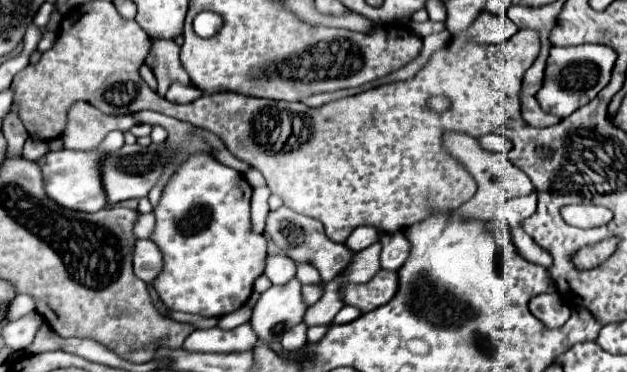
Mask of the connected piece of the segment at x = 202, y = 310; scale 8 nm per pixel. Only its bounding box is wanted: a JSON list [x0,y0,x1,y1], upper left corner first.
[152,153,266,317]

